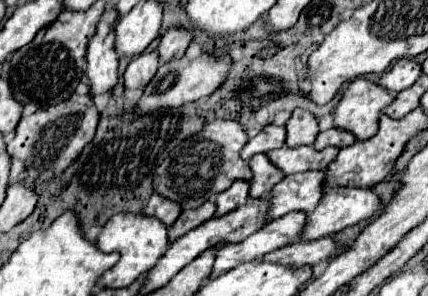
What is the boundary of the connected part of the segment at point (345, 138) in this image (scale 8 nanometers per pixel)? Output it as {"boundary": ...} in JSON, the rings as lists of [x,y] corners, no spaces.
{"boundary":[[[328,128],[324,132],[318,134],[316,142],[314,142],[314,148],[316,150],[322,150],[324,146],[338,146],[338,148],[344,148],[344,146],[350,146],[354,144],[356,138],[352,132],[348,130],[342,130],[342,128]]]}

